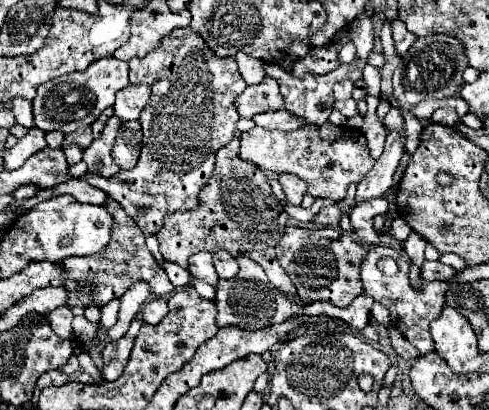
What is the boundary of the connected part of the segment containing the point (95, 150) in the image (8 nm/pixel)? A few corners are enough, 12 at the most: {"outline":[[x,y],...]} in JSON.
{"outline":[[112,115],[102,135],[84,151],[88,171],[112,177],[120,171],[110,149],[122,119]]}

